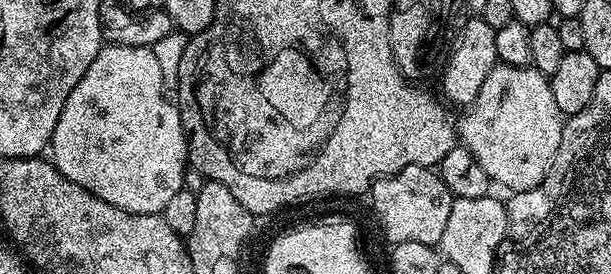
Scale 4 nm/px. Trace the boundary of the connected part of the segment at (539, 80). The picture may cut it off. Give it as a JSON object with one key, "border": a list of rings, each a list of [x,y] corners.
{"border":[[[498,63],[487,75],[483,87],[473,104],[464,110],[459,120],[459,141],[479,159],[479,167],[487,171],[494,186],[502,185],[513,193],[522,193],[528,189],[537,189],[553,168],[559,153],[559,139],[563,139],[565,121],[559,106],[555,104],[555,95],[551,95],[549,77],[528,65],[511,67]]]}

